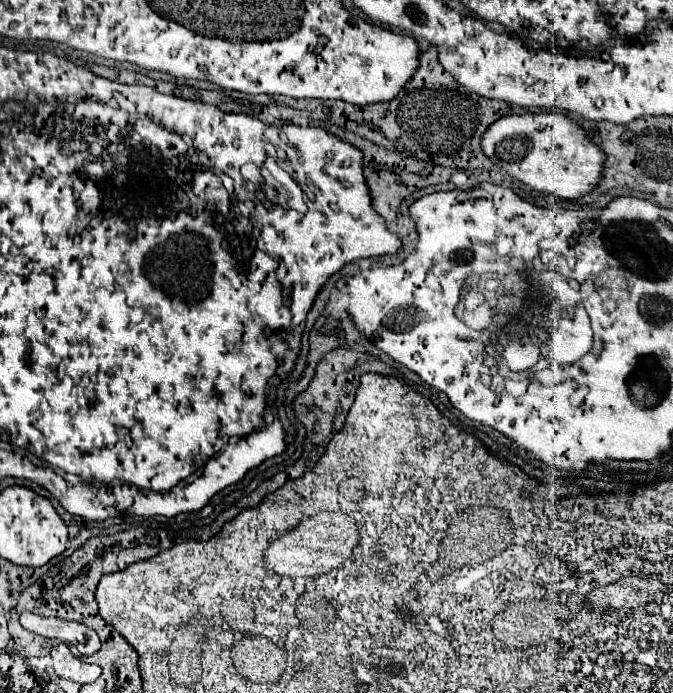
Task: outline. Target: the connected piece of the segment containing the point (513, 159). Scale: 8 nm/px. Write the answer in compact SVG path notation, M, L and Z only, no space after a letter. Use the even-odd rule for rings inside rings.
M564 113L510 115L490 125L482 139L484 153L504 167L514 179L536 191L546 191L564 199L580 199L598 187L604 175L604 151L588 139L586 131Z

